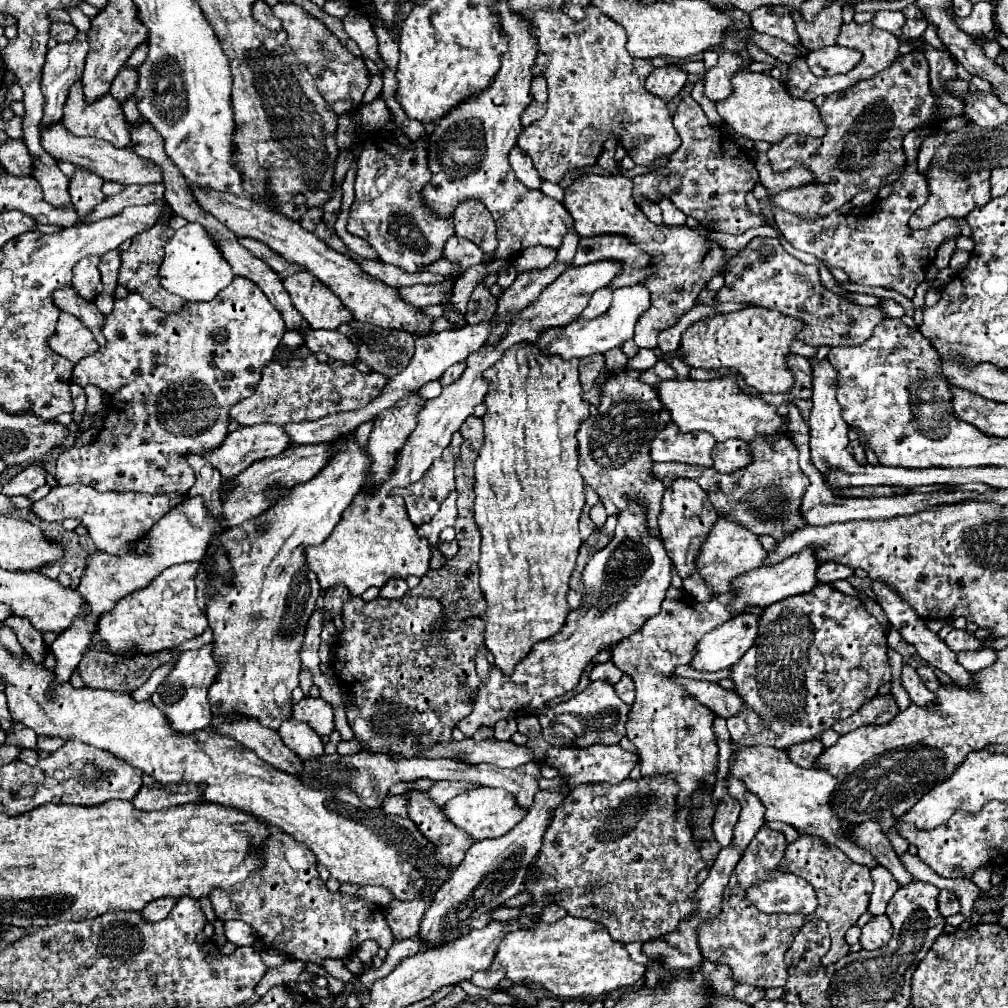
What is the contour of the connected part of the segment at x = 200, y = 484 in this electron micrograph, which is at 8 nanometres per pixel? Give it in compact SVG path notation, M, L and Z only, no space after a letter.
M192 454L192 456L186 456L188 464L194 468L196 472L196 482L194 486L190 488L190 496L202 496L204 498L204 504L208 508L208 512L212 512L212 516L216 516L220 520L222 516L222 504L220 504L220 484L222 484L222 476L218 474L218 470L208 464L208 460Z

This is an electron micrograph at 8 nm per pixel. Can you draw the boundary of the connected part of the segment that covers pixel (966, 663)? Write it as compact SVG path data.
M984 648L978 652L960 652L958 654L960 664L970 670L970 672L980 672L996 662L996 650L994 648Z

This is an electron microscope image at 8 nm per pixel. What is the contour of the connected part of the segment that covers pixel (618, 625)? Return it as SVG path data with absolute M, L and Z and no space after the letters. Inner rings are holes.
M636 502L620 512L614 540L596 552L584 568L582 580L586 598L578 610L570 612L568 624L554 638L538 642L530 654L516 664L512 676L504 676L496 666L492 668L488 680L480 684L472 714L458 724L466 736L472 736L482 726L492 728L502 718L534 714L552 698L574 690L586 664L590 664L602 648L606 650L632 636L648 618L660 612L666 590L672 584L672 562L662 540L650 536L646 514L646 508Z

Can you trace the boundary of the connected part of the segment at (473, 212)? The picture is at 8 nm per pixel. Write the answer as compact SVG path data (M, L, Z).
M464 200L454 210L454 224L456 236L464 236L478 244L484 252L484 264L490 264L498 248L498 238L496 224L488 208L480 200Z

